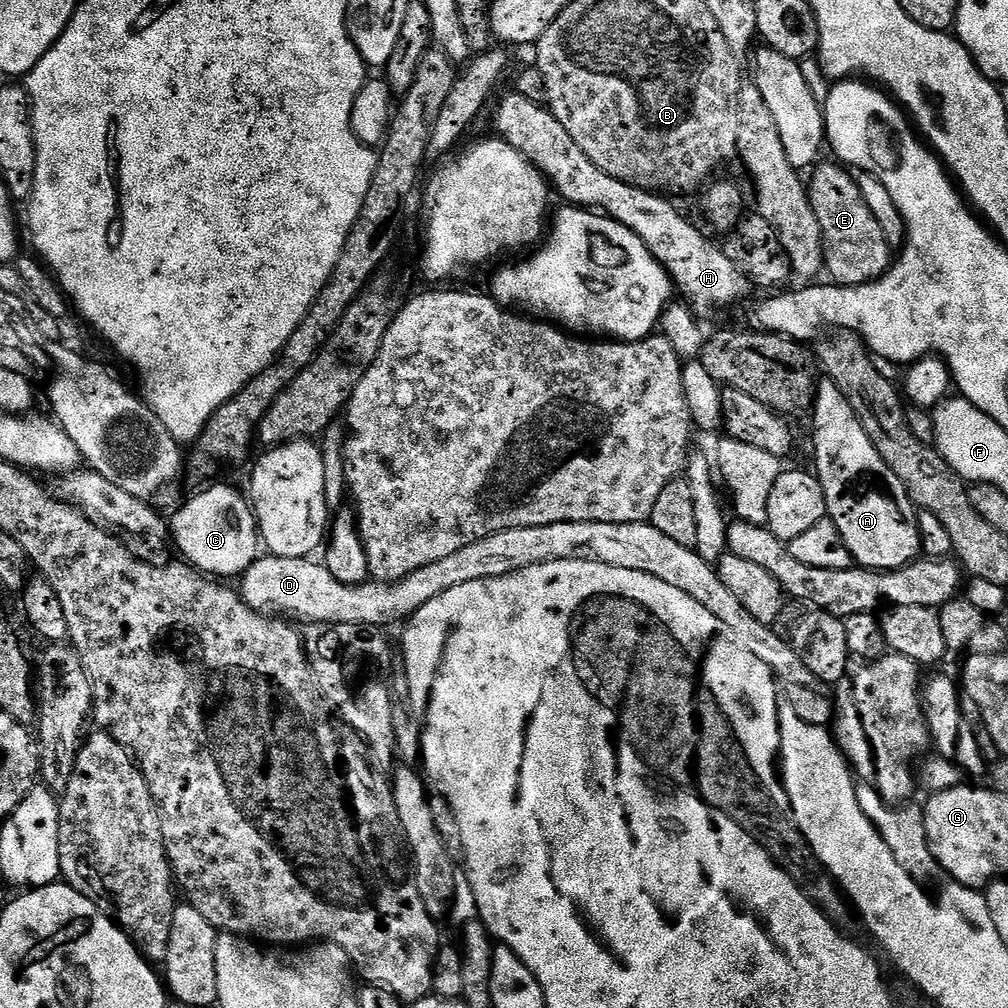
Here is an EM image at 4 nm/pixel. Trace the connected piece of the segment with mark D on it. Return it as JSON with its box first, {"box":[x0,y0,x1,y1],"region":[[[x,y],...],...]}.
{"box":[238,522,826,691],"region":[[[554,522],[550,526],[518,526],[514,530],[498,530],[490,538],[478,538],[470,546],[462,546],[454,554],[439,562],[430,562],[422,570],[391,582],[365,582],[347,584],[338,582],[323,563],[309,557],[286,558],[264,554],[239,577],[238,591],[242,599],[256,612],[297,616],[300,622],[310,624],[361,624],[371,628],[387,629],[388,624],[411,620],[413,614],[422,610],[426,602],[434,602],[438,594],[454,590],[466,582],[478,582],[486,578],[502,578],[526,566],[538,566],[559,560],[593,560],[606,566],[618,566],[622,570],[638,570],[654,578],[662,578],[670,586],[690,594],[694,602],[702,602],[718,622],[730,630],[730,634],[750,654],[754,654],[765,666],[770,666],[773,676],[785,685],[810,686],[810,690],[825,691],[826,685],[798,658],[791,639],[774,634],[772,625],[758,622],[750,610],[738,602],[736,595],[722,582],[716,573],[716,564],[706,562],[695,548],[687,548],[673,542],[662,530],[650,522]]]}

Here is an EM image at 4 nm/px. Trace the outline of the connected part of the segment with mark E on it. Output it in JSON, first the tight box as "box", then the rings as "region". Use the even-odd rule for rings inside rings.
{"box":[807,163,894,288],"region":[[[839,163],[815,165],[812,181],[807,181],[808,197],[824,239],[824,267],[831,283],[849,288],[871,284],[883,276],[894,263],[894,251],[887,244],[882,227],[867,206],[851,171]]]}

